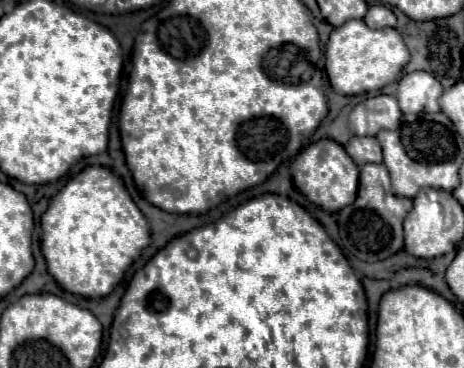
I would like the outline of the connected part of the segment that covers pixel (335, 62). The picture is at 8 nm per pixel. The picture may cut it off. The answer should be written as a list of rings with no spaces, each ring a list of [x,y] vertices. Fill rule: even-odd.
[[[351,19],[333,29],[325,45],[325,71],[331,87],[341,95],[361,95],[383,89],[401,75],[407,61],[409,51],[397,29],[371,29],[361,19]]]

